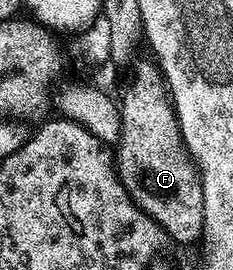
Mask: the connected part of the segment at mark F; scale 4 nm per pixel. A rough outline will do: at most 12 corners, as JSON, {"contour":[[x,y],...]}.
{"contour":[[153,61],[119,107],[116,175],[167,237],[204,231],[199,175]]}

